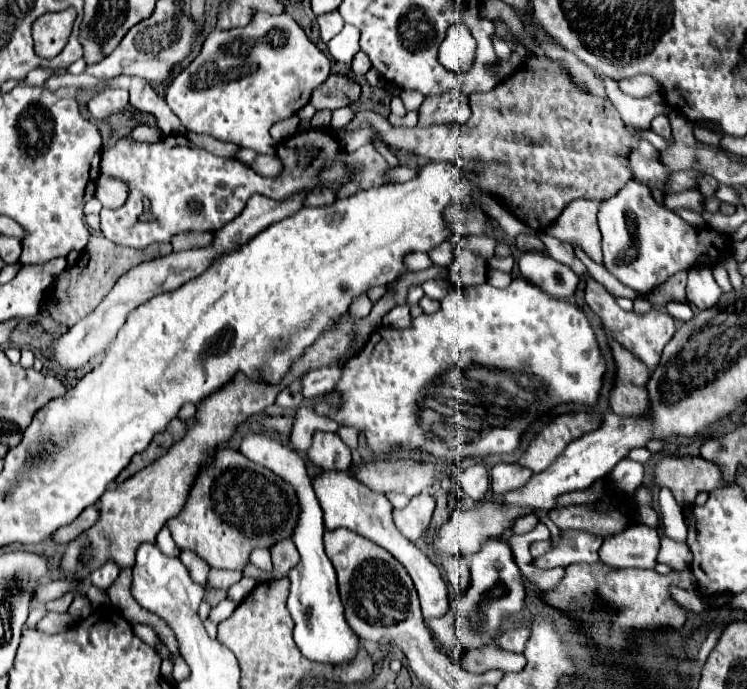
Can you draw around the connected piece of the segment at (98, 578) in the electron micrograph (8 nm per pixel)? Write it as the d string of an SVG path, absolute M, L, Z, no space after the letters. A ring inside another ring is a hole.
M107 561L107 563L103 563L102 567L91 573L91 583L105 591L117 579L117 575L119 575L119 567L115 563Z

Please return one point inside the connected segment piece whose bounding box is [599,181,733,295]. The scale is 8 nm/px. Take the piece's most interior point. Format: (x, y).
(657, 244)

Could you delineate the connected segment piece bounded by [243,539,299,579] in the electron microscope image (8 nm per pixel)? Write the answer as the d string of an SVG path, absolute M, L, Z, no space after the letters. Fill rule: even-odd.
M291 539L279 541L271 549L271 559L273 559L273 571L257 571L257 567L247 565L243 573L247 577L255 577L255 579L281 579L281 577L285 577L287 571L299 563L299 553L297 553L295 543ZM251 567L253 567L253 573L251 573Z

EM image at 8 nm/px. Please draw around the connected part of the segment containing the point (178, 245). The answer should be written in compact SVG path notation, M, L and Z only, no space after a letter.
M181 233L173 237L171 245L173 251L185 251L193 247L207 247L211 241L213 241L213 233Z

